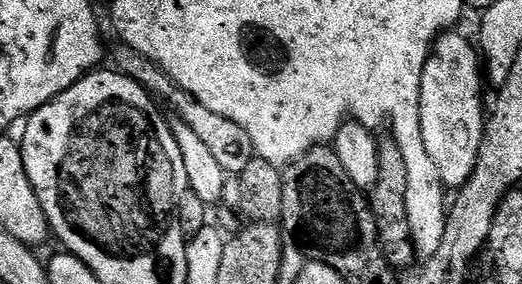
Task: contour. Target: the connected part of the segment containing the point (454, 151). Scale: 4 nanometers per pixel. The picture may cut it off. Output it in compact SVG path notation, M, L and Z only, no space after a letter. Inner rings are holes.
M458 30L443 32L430 45L430 56L424 62L424 74L418 95L418 133L424 137L424 150L428 150L428 158L432 158L432 162L436 162L436 170L440 170L443 185L450 190L461 190L468 178L472 178L478 165L487 122L484 112L482 116L482 80L484 84L484 76L480 71L479 49L475 45L473 48L469 38L461 36Z

